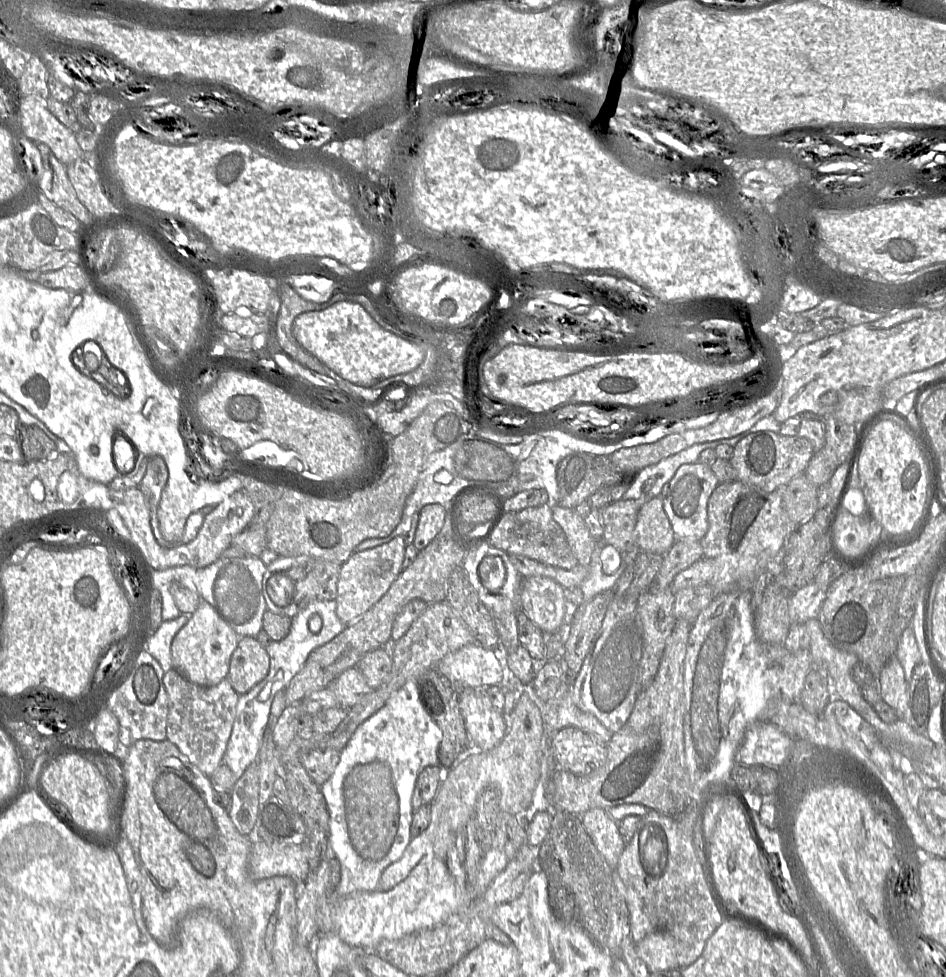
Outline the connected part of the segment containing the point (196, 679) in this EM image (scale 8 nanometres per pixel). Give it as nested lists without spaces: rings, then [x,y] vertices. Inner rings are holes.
[[[200,599],[200,604],[189,615],[187,623],[172,639],[172,668],[196,685],[216,685],[227,678],[230,658],[239,638],[240,636],[221,619],[215,609],[208,602]]]

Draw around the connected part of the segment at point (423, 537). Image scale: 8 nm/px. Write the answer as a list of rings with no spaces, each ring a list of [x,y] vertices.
[[[428,504],[421,509],[413,542],[419,552],[437,537],[444,526],[445,518],[445,506],[440,504]]]

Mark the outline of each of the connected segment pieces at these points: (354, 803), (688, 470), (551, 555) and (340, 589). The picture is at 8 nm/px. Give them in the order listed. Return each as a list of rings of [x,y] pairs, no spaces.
[[[409,679],[398,691],[396,691],[374,715],[360,724],[354,731],[345,747],[340,751],[339,762],[332,776],[321,787],[321,793],[325,798],[329,813],[328,839],[333,856],[340,863],[341,879],[335,890],[337,895],[345,896],[356,891],[374,892],[378,888],[379,878],[382,872],[392,863],[399,860],[411,841],[410,826],[414,811],[411,798],[418,774],[428,766],[438,766],[437,751],[442,739],[442,731],[426,711],[416,686],[415,679]]]
[[[694,463],[681,465],[672,479],[663,486],[659,497],[671,523],[675,541],[703,539],[709,528],[708,501],[718,485],[719,481],[710,466]]]
[[[551,504],[507,512],[493,531],[489,543],[508,555],[521,555],[553,567],[572,570],[578,565],[566,536],[553,519]]]
[[[398,536],[386,544],[353,553],[341,565],[335,599],[337,603],[336,613],[346,626],[360,619],[389,590],[401,573],[405,549],[403,537]]]

